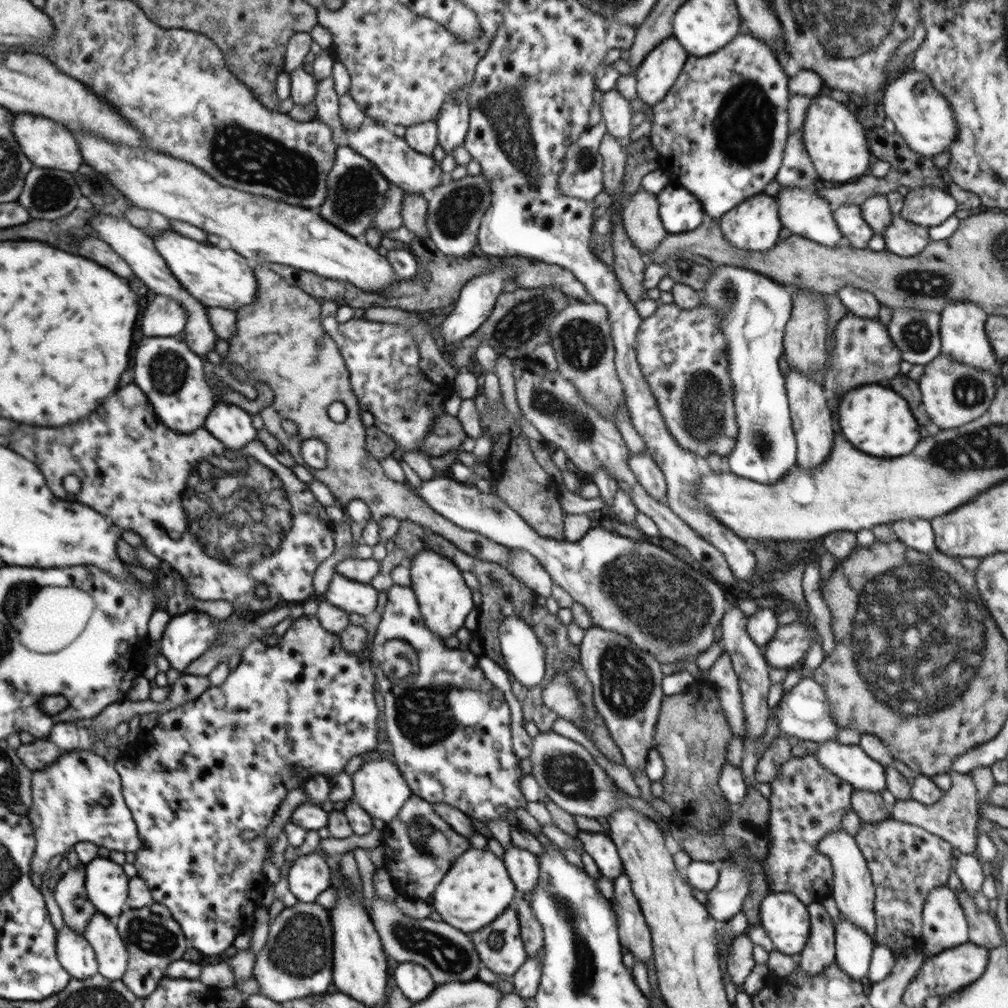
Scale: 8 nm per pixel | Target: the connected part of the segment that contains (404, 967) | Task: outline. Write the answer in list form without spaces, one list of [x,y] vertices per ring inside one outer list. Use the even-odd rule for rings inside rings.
[[[412,962],[399,963],[391,972],[391,983],[395,983],[413,1004],[421,1003],[437,988],[430,972]]]

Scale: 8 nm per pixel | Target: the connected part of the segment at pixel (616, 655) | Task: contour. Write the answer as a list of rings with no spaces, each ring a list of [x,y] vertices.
[[[598,626],[585,630],[580,644],[580,662],[586,676],[593,686],[593,701],[597,711],[602,715],[618,749],[623,756],[623,764],[634,776],[639,770],[644,770],[648,758],[648,751],[654,746],[654,729],[660,718],[661,704],[664,698],[662,681],[664,674],[660,670],[660,663],[655,656],[636,646],[627,636],[604,630]]]

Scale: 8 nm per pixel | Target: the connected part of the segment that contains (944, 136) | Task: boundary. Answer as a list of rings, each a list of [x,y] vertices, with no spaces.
[[[909,68],[889,81],[882,92],[879,108],[881,118],[892,120],[905,143],[914,152],[930,159],[940,152],[948,151],[957,139],[958,126],[952,111],[951,104],[934,88],[927,74]]]

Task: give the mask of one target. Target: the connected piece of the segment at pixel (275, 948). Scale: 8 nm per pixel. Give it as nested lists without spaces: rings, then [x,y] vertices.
[[[298,902],[292,907],[284,907],[271,921],[267,942],[255,960],[253,978],[260,987],[259,994],[271,998],[276,1003],[282,1003],[286,1000],[292,1001],[294,998],[320,995],[326,992],[333,984],[333,956],[333,925],[329,910],[316,902]]]

